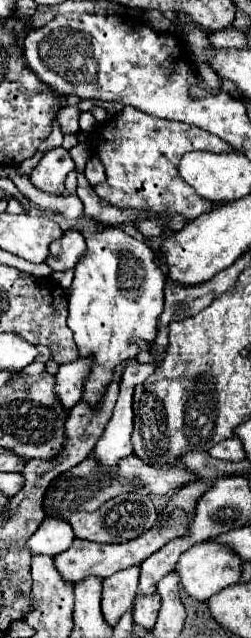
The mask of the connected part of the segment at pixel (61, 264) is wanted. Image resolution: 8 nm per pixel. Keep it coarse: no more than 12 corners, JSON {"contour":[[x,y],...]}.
{"contour":[[75,230],[51,244],[45,264],[55,272],[75,268],[85,238]]}

